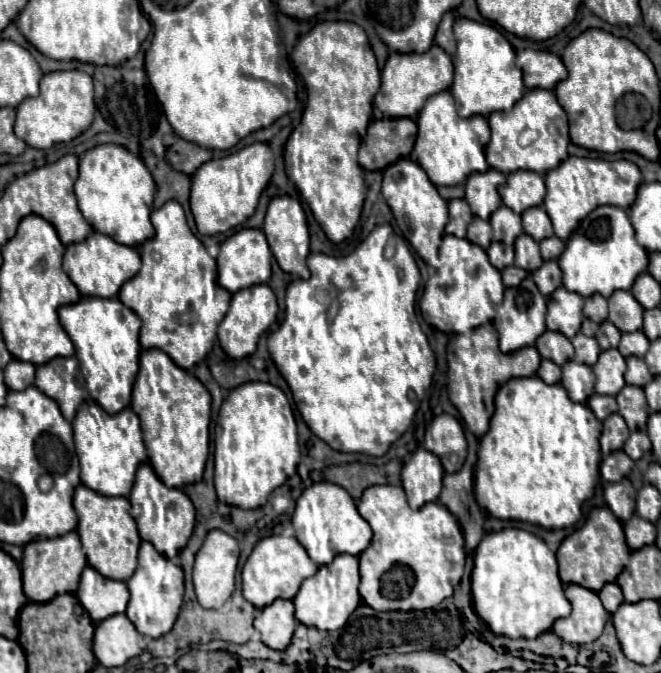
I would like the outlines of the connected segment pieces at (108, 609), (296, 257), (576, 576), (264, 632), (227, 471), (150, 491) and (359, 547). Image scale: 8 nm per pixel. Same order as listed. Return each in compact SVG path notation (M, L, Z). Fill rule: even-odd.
M87 565L81 575L77 597L87 609L89 617L99 623L115 613L125 613L129 591L123 581L107 579Z
M289 195L273 197L269 201L269 207L265 213L263 233L267 235L269 247L281 269L291 275L297 275L301 279L309 279L309 269L305 265L305 259L309 255L309 231L307 231L307 221L305 221L305 211L303 211L301 201L295 197L289 197Z
M593 509L587 521L589 529L583 537L579 537L581 531L573 533L563 541L563 545L557 551L559 561L559 577L563 583L579 583L581 587L587 587L591 591L599 591L605 583L611 583L617 579L619 571L627 565L627 559L631 555L631 549L627 547L623 539L623 525L615 515L611 515L611 509ZM581 543L581 549L575 553L575 545Z
M277 599L271 605L257 609L255 629L261 633L263 643L271 649L283 651L289 647L297 619L295 619L293 601Z
M249 381L235 387L219 411L213 459L213 481L221 503L241 509L265 505L269 493L294 475L299 464L297 424L285 393L261 381Z
M143 463L137 469L135 485L129 495L129 503L131 503L131 517L135 519L135 523L139 527L141 539L153 543L153 547L157 551L163 551L163 555L167 555L169 559L175 559L177 553L187 545L187 541L193 533L193 527L195 527L195 507L193 507L191 499L181 489L167 487L155 475L151 465Z
M327 481L313 483L301 493L301 497L295 501L291 523L295 529L295 539L305 547L307 555L317 565L327 565L335 559L335 555L341 555L341 553L359 555L361 551L367 549L373 535L369 523L357 513L357 507L351 495L343 487Z

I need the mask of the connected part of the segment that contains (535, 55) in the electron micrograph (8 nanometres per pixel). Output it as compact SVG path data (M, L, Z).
M523 49L517 53L517 67L523 71L523 81L529 89L553 89L559 79L567 77L567 69L559 55L537 49Z

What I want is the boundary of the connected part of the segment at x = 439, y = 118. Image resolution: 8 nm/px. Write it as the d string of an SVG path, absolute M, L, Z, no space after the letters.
M441 91L427 99L427 103L423 105L423 109L417 117L417 127L419 127L419 135L415 141L417 163L427 171L429 179L435 185L461 185L463 179L467 179L467 175L471 175L471 171L487 171L489 165L485 161L485 145L489 143L489 123L481 115L473 115L467 119L459 117L457 109L455 109L455 101L449 91Z

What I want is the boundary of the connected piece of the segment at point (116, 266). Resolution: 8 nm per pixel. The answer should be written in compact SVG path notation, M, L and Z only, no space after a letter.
M91 233L83 243L71 243L65 249L63 257L63 271L69 279L79 287L83 295L103 295L103 297L117 297L119 287L137 275L141 267L139 251L121 243L115 243L111 237L103 233Z

